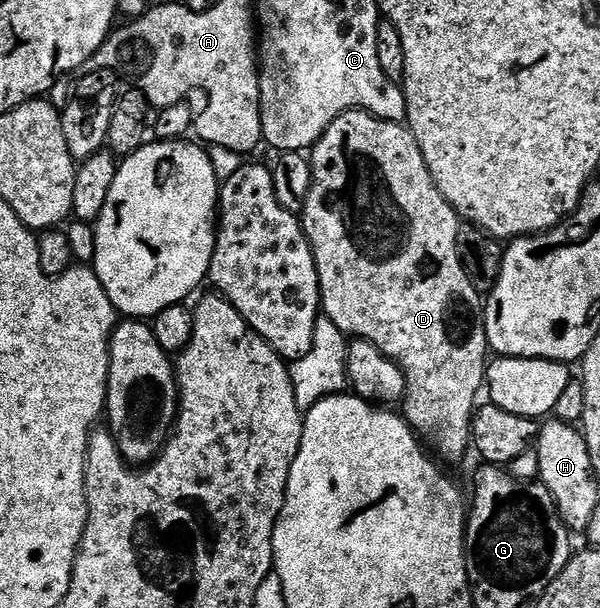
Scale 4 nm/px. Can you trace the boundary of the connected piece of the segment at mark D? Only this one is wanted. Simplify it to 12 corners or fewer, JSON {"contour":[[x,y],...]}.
{"contour":[[344,112],[302,213],[323,315],[456,464],[490,349],[411,128]]}

